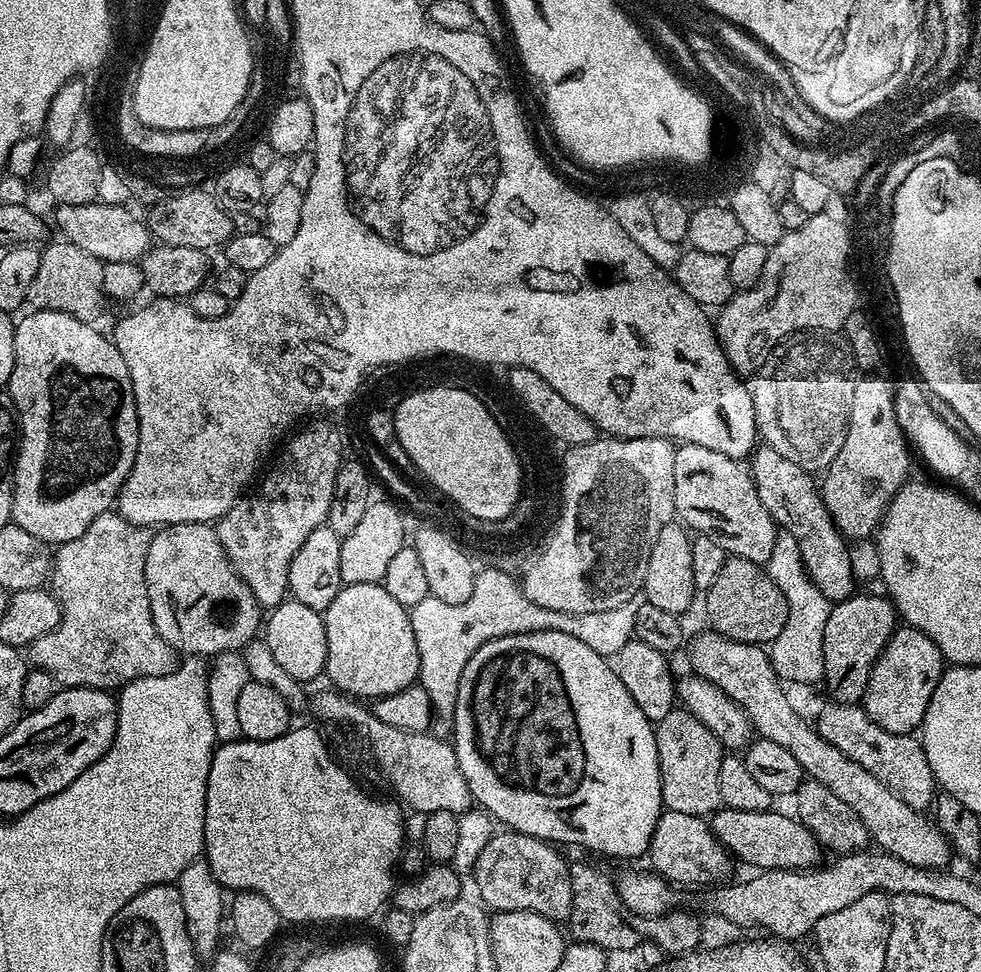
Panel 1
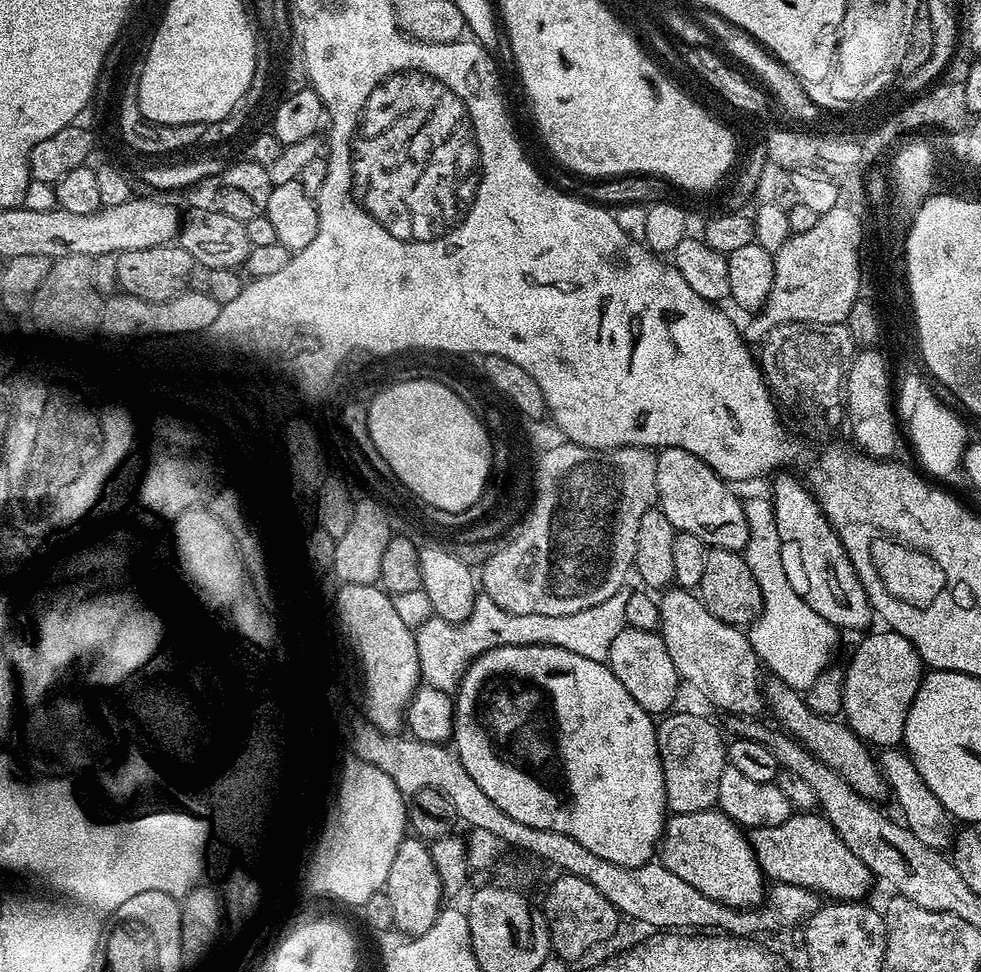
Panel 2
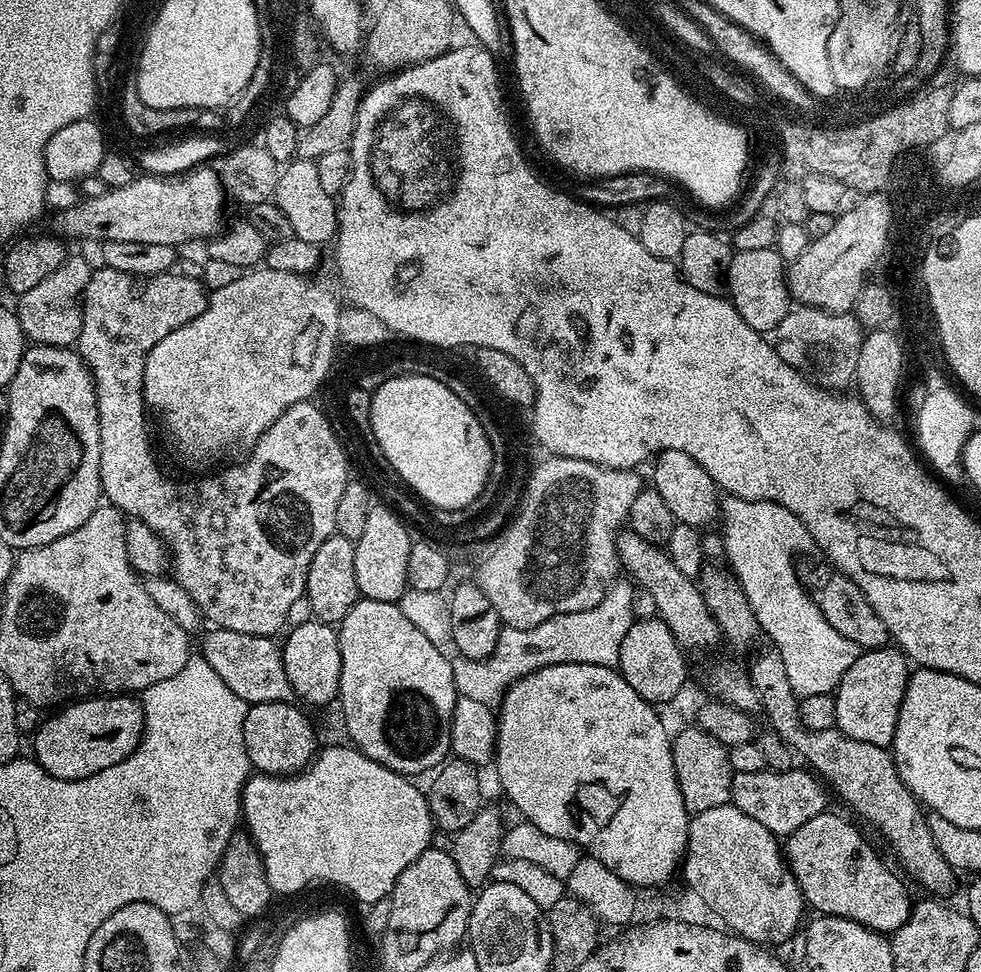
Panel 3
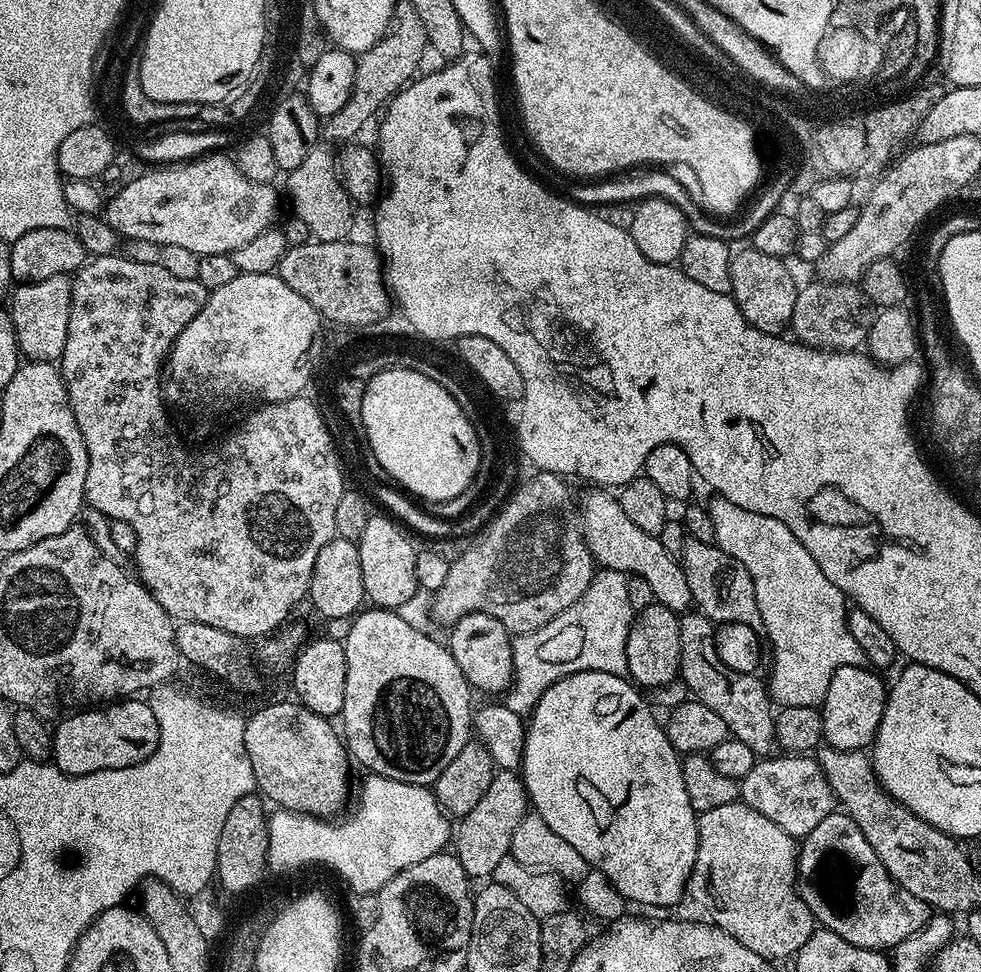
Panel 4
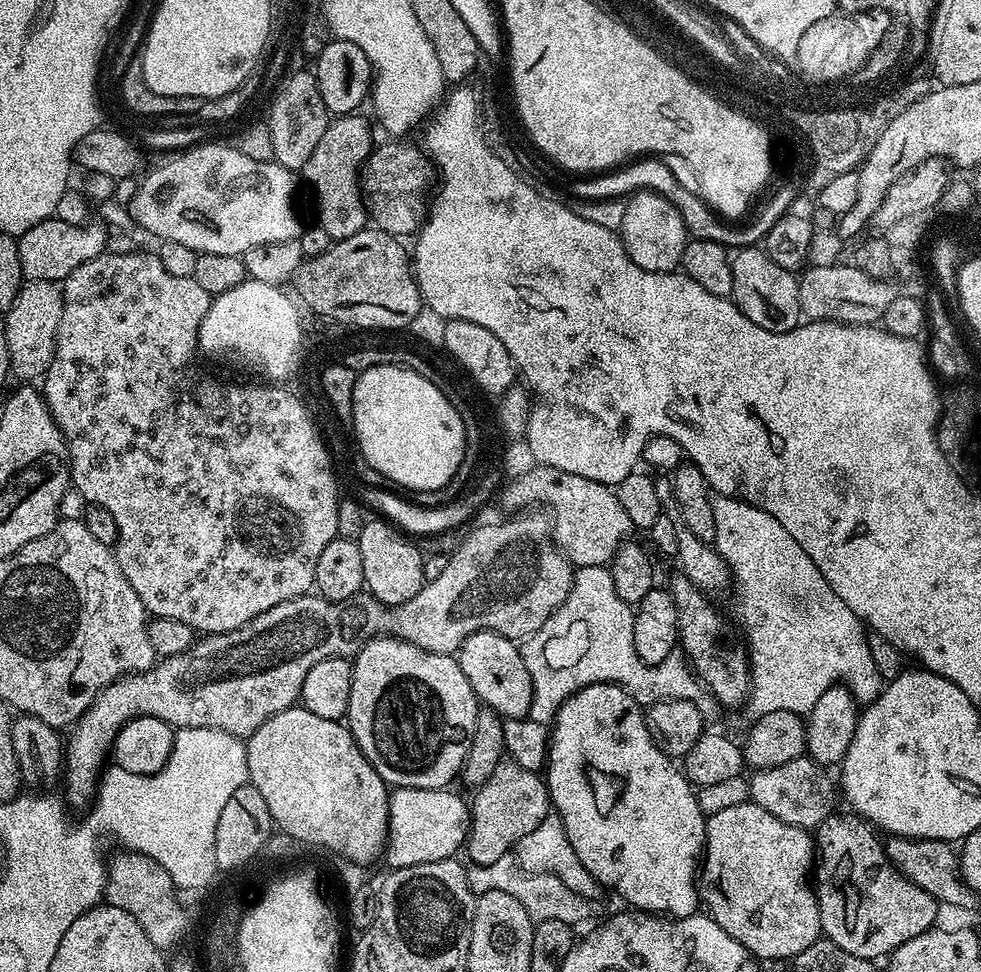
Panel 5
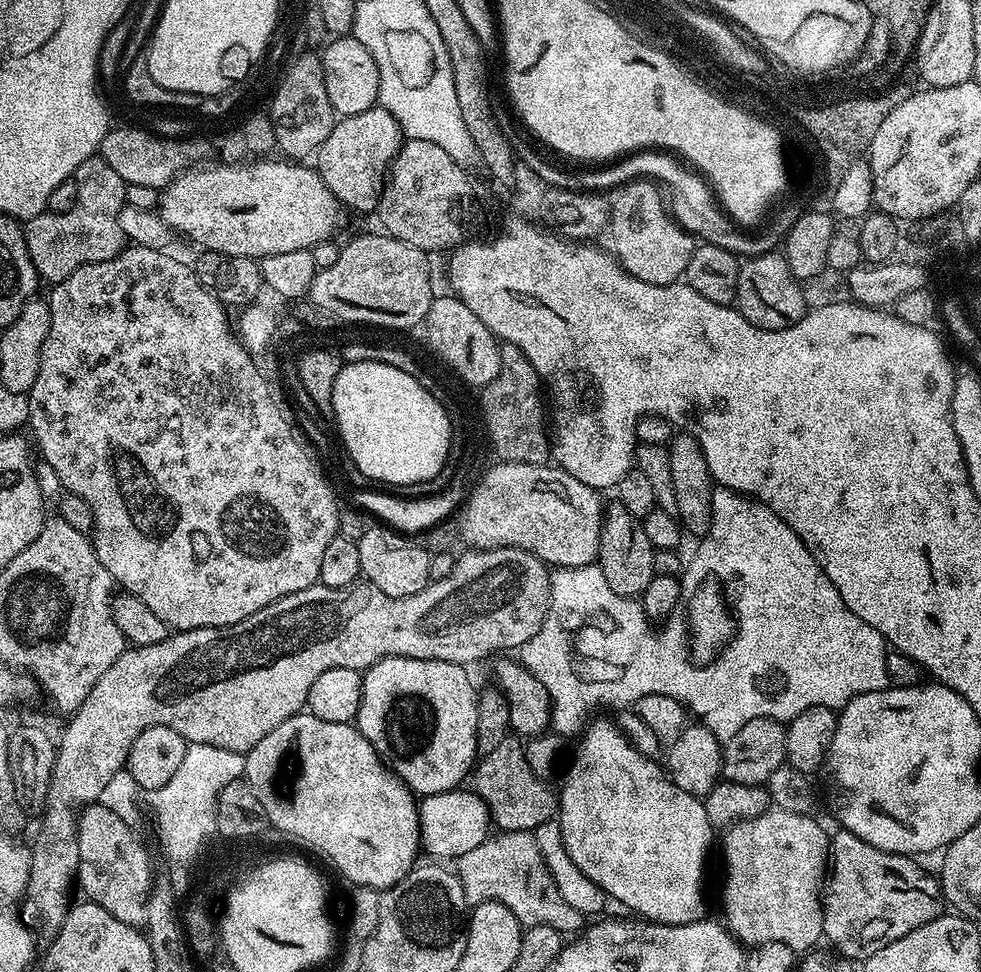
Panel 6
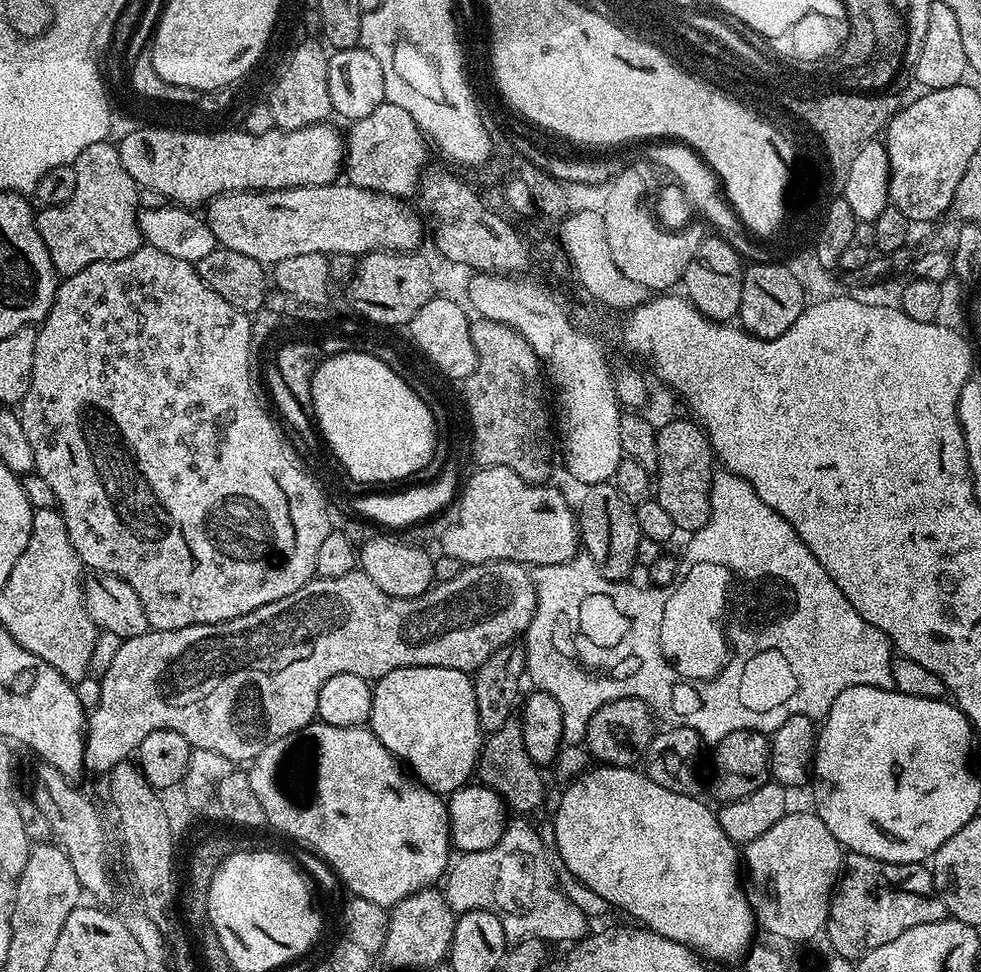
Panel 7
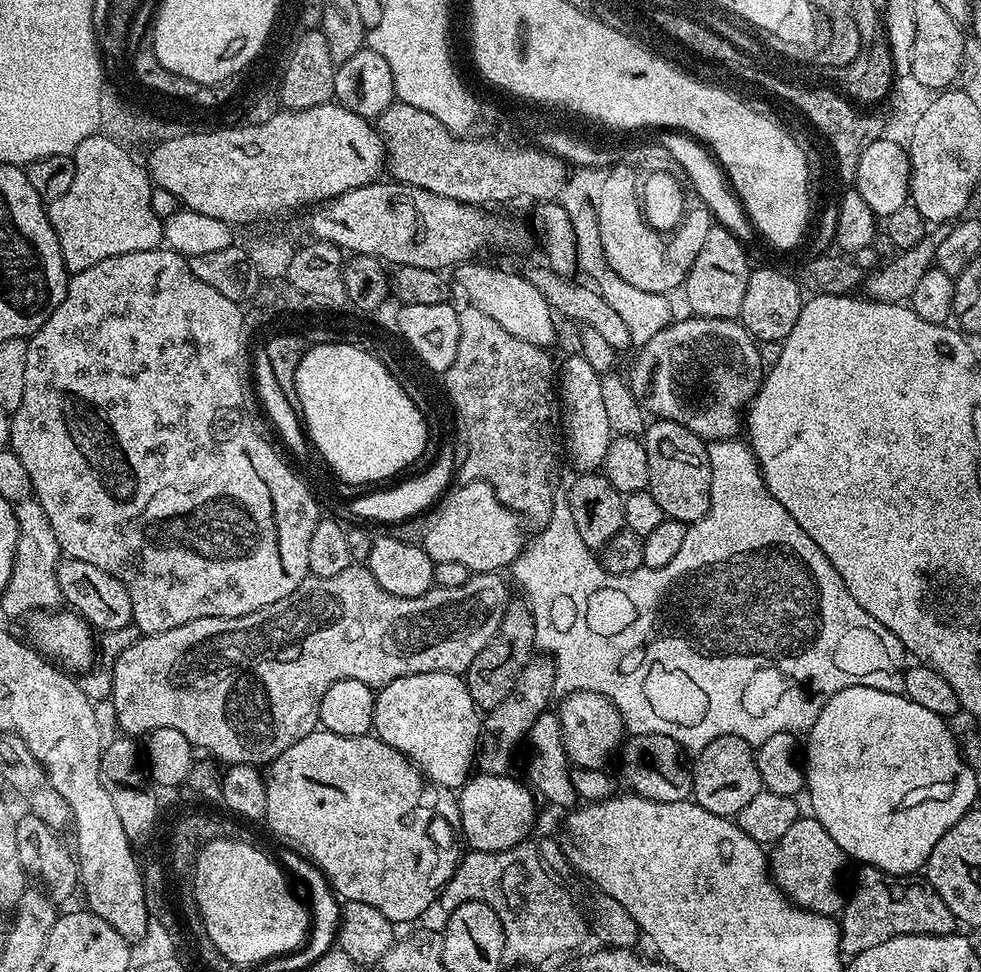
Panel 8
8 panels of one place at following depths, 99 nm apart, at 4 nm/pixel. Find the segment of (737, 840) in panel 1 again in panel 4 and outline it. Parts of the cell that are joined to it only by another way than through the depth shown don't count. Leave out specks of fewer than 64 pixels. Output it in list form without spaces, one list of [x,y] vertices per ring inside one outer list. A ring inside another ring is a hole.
[[[844,810],[831,812],[815,830],[803,837],[798,848],[798,876],[802,881],[802,895],[806,906],[812,911],[815,923],[821,928],[829,928],[838,938],[846,938],[846,942],[854,942],[854,946],[862,946],[866,950],[884,952],[894,950],[906,938],[918,934],[922,926],[928,922],[930,908],[922,899],[914,897],[910,891],[904,890],[887,873],[886,867],[874,854],[874,849],[856,822],[852,821]]]

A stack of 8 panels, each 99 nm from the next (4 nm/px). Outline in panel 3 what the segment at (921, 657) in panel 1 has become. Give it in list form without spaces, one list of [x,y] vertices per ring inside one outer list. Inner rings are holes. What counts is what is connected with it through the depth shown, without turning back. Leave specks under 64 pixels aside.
[[[889,646],[869,652],[861,651],[854,666],[842,674],[836,687],[835,728],[852,739],[887,749],[894,738],[898,710],[902,706],[909,675],[910,661],[899,648]]]

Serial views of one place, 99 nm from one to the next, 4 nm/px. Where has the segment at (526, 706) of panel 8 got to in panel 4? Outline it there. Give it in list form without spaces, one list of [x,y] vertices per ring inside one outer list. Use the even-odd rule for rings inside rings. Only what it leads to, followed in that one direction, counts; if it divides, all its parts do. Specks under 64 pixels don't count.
[[[497,770],[492,776],[486,794],[482,794],[478,806],[474,806],[470,814],[459,817],[457,824],[460,825],[457,828],[455,825],[454,855],[458,858],[458,862],[462,862],[462,870],[466,870],[470,878],[491,877],[498,862],[502,862],[502,858],[509,856],[511,838],[514,837],[518,824],[529,812],[528,791],[523,779],[516,772]]]

